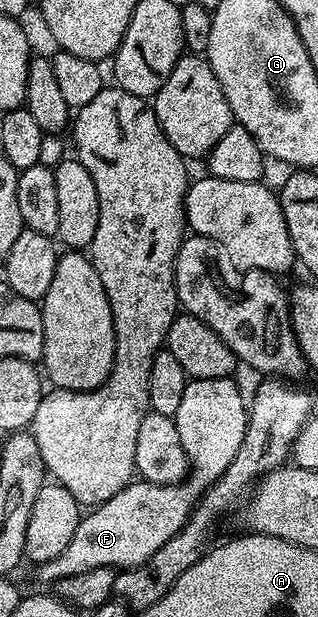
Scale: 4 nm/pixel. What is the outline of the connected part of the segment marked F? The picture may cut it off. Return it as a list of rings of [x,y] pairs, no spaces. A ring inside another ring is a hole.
[[[232,377],[222,379],[192,379],[189,380],[186,391],[182,391],[182,403],[176,412],[175,421],[181,445],[188,456],[188,475],[176,485],[155,485],[143,479],[133,480],[118,495],[109,501],[95,506],[85,512],[78,523],[78,531],[74,531],[74,539],[66,546],[66,551],[52,560],[41,562],[35,566],[36,577],[42,583],[53,584],[57,579],[70,575],[84,574],[91,569],[106,567],[107,569],[132,569],[135,565],[146,563],[162,543],[174,539],[180,533],[180,528],[186,524],[196,508],[201,497],[211,489],[214,482],[234,463],[234,455],[238,455],[238,447],[242,447],[242,439],[248,430],[248,409],[246,397],[240,394]]]

